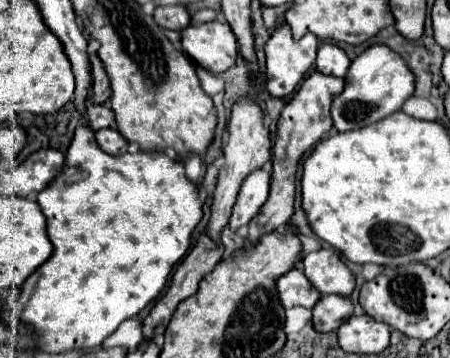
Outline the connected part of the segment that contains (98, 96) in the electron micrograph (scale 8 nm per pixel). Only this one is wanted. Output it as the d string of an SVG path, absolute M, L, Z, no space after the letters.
M96 51L90 53L90 63L92 63L92 77L94 77L94 85L92 85L92 99L96 103L108 103L110 95L112 95L112 87L110 87L110 79L106 75L106 69L98 57Z

